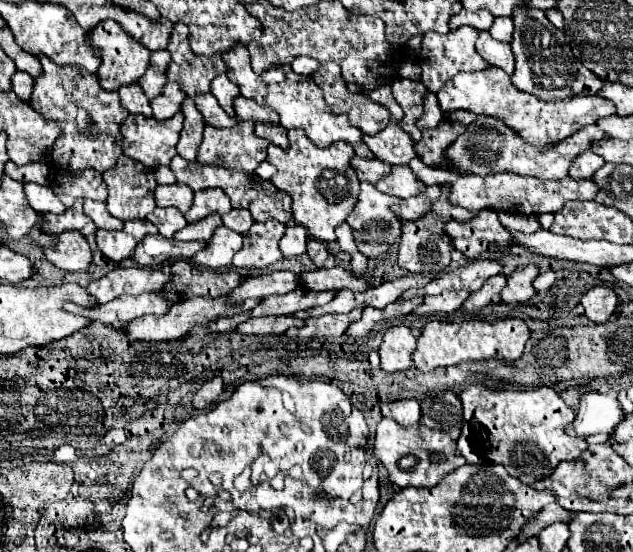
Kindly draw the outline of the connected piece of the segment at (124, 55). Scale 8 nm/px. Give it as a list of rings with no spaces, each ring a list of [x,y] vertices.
[[[111,19],[101,21],[91,31],[91,39],[93,39],[93,47],[97,47],[97,51],[101,51],[101,67],[97,69],[95,75],[97,75],[97,79],[101,83],[101,87],[105,87],[105,91],[117,91],[121,85],[135,83],[145,73],[145,69],[149,67],[151,51],[147,47],[143,47],[141,43],[137,43],[131,35],[127,35]]]

